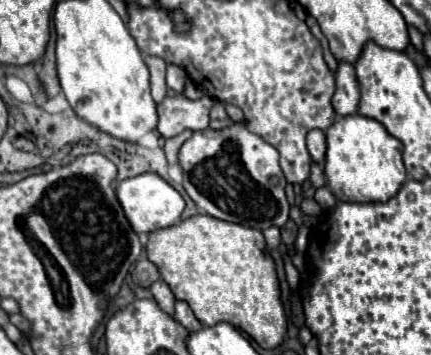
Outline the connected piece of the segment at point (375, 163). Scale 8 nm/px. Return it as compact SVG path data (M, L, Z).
M351 114L343 116L327 128L325 178L329 190L341 202L387 202L393 198L407 178L403 166L403 144L393 138L383 124L373 118Z

